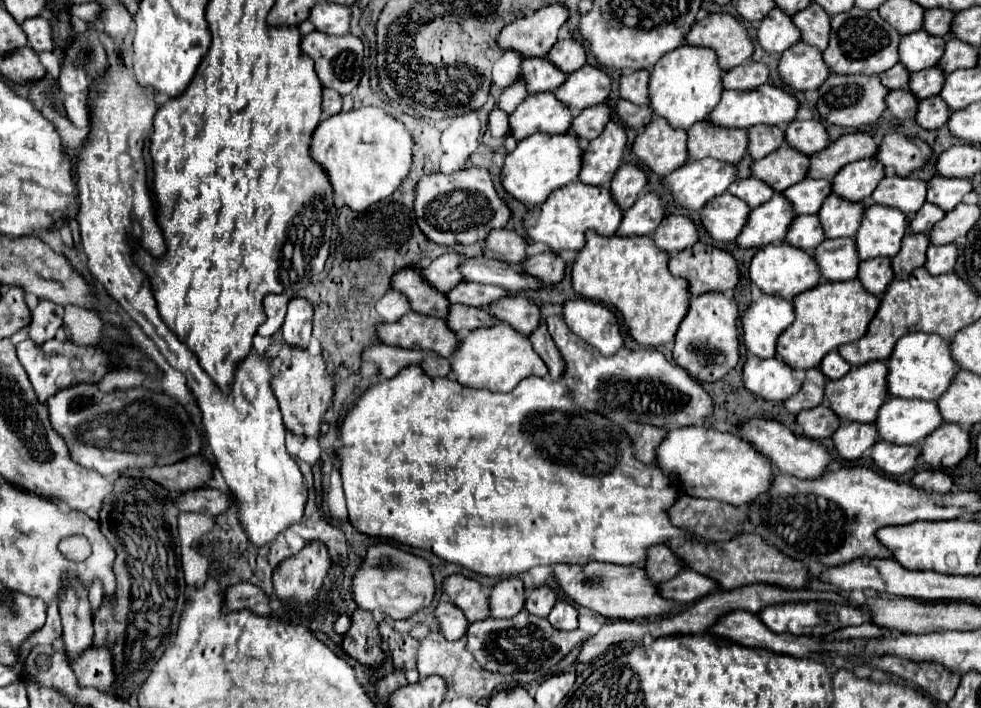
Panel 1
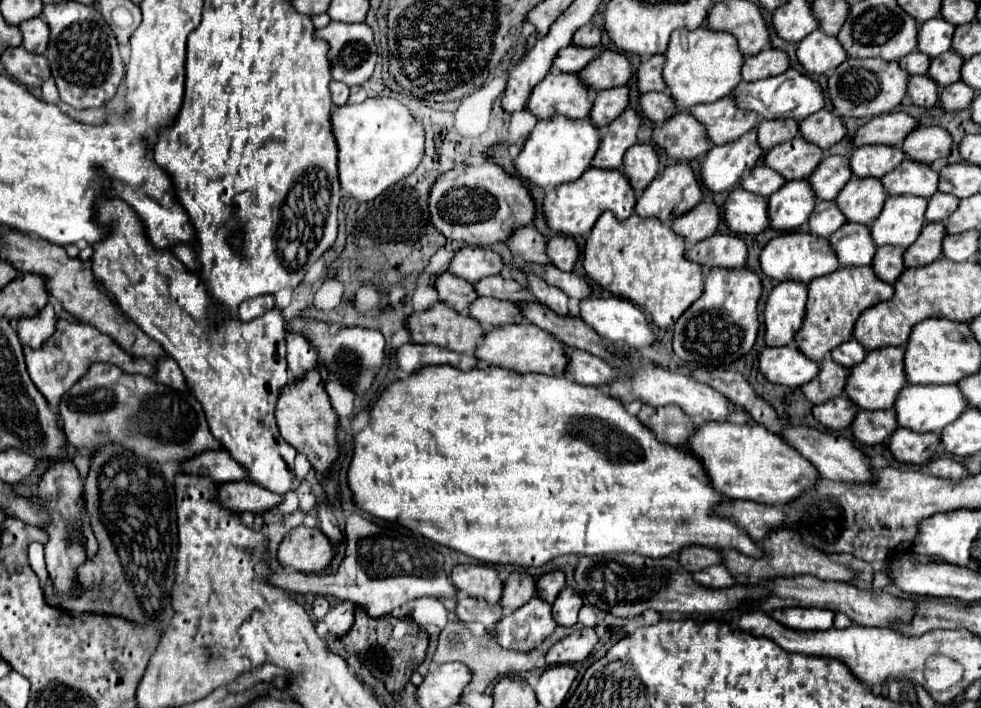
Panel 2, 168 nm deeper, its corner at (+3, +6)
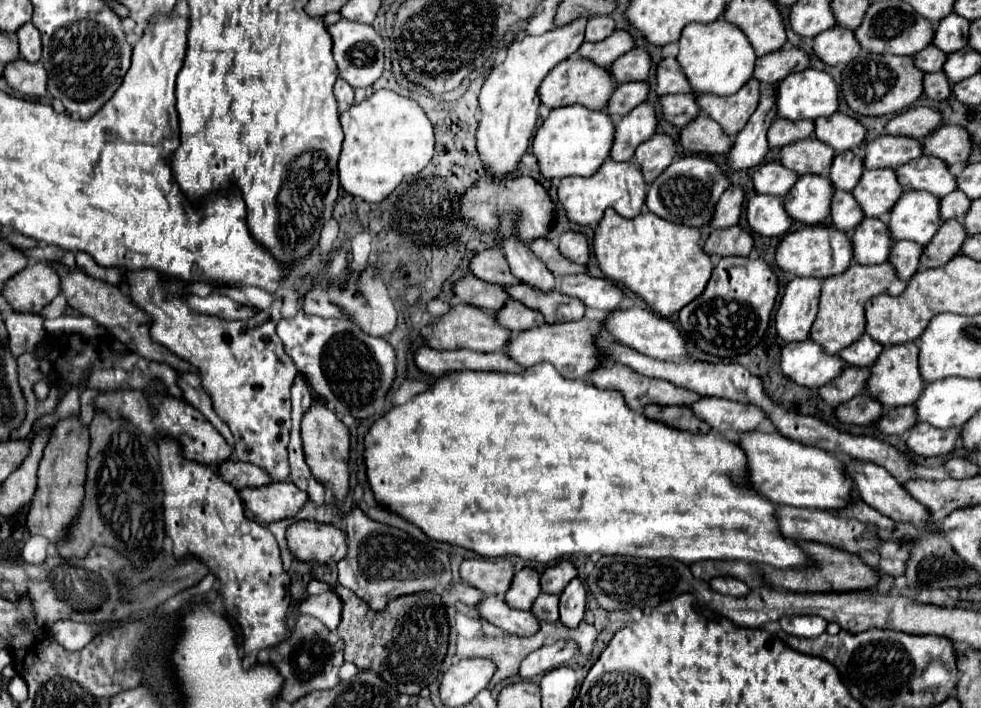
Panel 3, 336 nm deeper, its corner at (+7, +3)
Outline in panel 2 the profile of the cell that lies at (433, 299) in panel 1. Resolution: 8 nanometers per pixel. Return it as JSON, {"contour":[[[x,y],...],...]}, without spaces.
{"contour":[[[445,272],[445,274],[437,276],[435,288],[439,292],[439,300],[449,304],[451,308],[455,308],[459,314],[467,314],[469,306],[477,298],[475,286],[467,280],[451,274],[451,272]]]}

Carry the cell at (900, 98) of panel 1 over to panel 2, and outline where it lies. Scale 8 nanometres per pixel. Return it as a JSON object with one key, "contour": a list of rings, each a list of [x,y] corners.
{"contour":[[[927,74],[925,76],[911,76],[909,86],[907,86],[907,94],[917,106],[931,108],[939,100],[939,86]]]}

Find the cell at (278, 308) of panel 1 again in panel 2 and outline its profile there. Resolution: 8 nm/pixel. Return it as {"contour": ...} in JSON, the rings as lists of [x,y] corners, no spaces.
{"contour":[[[265,294],[265,296],[257,296],[257,298],[251,298],[251,300],[245,300],[239,308],[237,308],[237,316],[241,316],[241,320],[253,320],[253,318],[259,318],[263,316],[269,308],[275,306],[275,296],[271,294]]]}

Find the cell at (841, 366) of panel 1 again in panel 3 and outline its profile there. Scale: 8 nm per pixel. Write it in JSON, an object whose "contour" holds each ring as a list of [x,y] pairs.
{"contour":[[[861,335],[859,341],[855,341],[853,345],[845,347],[839,357],[851,365],[851,367],[869,367],[869,363],[873,363],[877,359],[877,355],[881,353],[881,345],[871,341],[871,337],[867,335]]]}

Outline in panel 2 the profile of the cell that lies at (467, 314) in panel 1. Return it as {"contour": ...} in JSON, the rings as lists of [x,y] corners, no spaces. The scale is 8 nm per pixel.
{"contour":[[[477,298],[471,304],[469,314],[475,320],[479,320],[485,330],[491,330],[497,326],[507,326],[507,324],[521,324],[525,320],[519,304],[507,302],[507,300],[503,302],[503,300],[495,300],[495,298]]]}

